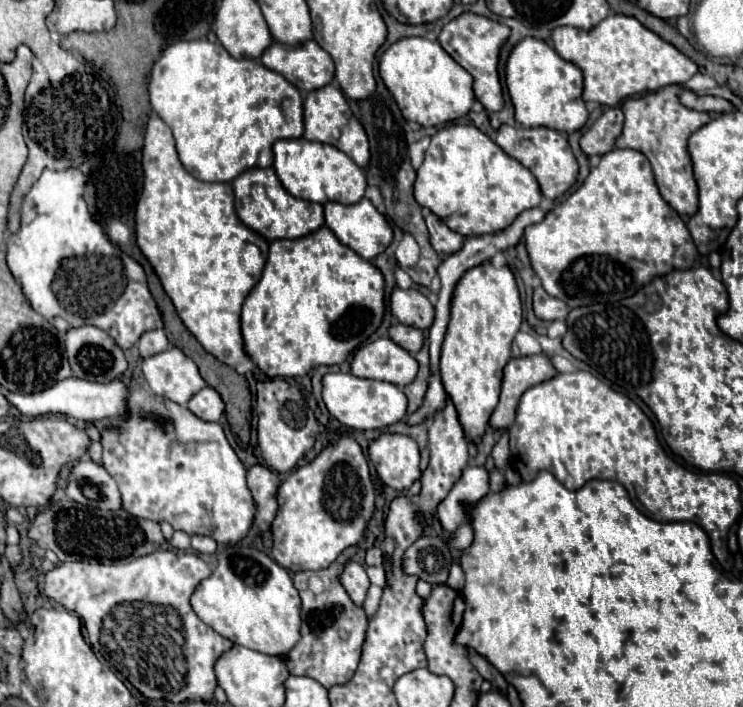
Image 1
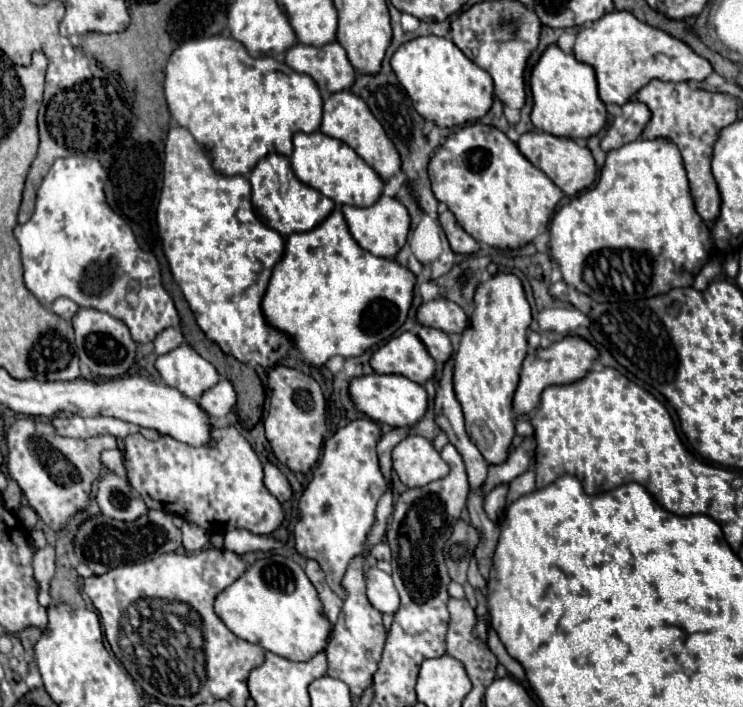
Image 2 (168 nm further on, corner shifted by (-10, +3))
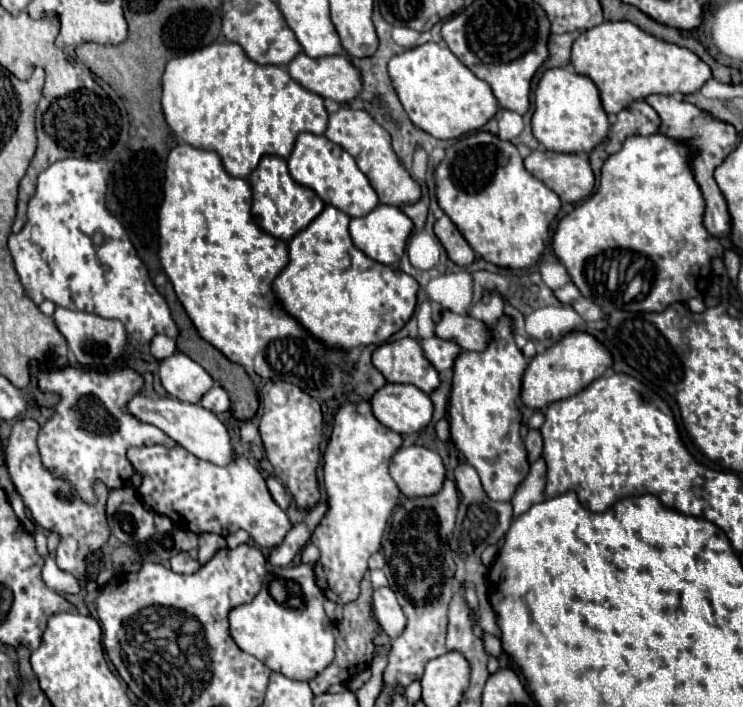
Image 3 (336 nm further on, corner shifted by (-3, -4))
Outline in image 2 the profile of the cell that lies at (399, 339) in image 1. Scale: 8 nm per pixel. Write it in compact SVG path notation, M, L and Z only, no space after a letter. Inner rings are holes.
M422 326L420 332L418 332L418 336L420 336L420 340L422 340L424 346L426 346L426 350L430 352L430 356L432 356L436 362L444 364L444 362L448 362L450 356L454 354L452 340L450 340L450 336L448 336L446 332L436 330L436 328Z

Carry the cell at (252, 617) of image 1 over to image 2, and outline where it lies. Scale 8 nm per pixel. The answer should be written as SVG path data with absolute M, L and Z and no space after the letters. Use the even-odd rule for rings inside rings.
M280 554L256 560L242 578L220 592L214 608L238 638L292 662L308 662L328 646L332 626L324 614L316 588L300 564Z

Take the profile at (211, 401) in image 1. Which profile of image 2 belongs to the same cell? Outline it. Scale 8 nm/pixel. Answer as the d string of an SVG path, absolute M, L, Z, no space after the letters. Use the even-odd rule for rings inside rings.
M222 378L216 386L212 386L208 392L202 394L200 406L212 416L212 418L222 418L230 412L230 408L236 404L236 392L232 382Z

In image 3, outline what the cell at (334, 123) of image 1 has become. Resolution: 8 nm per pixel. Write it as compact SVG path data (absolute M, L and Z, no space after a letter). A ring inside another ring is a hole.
M341 107L335 113L329 113L325 137L329 141L341 145L345 151L349 151L353 155L353 159L357 161L357 167L367 175L367 179L369 179L371 187L377 191L381 203L401 207L407 203L415 203L419 199L421 189L411 179L411 175L405 171L405 167L399 163L397 155L393 153L389 133L383 127L379 127L365 111Z

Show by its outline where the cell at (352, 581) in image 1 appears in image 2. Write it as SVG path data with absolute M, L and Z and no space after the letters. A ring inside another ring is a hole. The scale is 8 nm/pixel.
M368 568L366 582L368 582L370 604L382 614L396 614L396 610L400 606L400 596L396 592L392 576L378 568Z

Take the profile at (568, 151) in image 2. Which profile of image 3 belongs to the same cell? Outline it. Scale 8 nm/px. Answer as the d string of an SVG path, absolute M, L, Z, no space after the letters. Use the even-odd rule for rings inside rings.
M537 147L525 157L525 169L555 191L563 203L583 201L595 187L585 153L555 153Z

